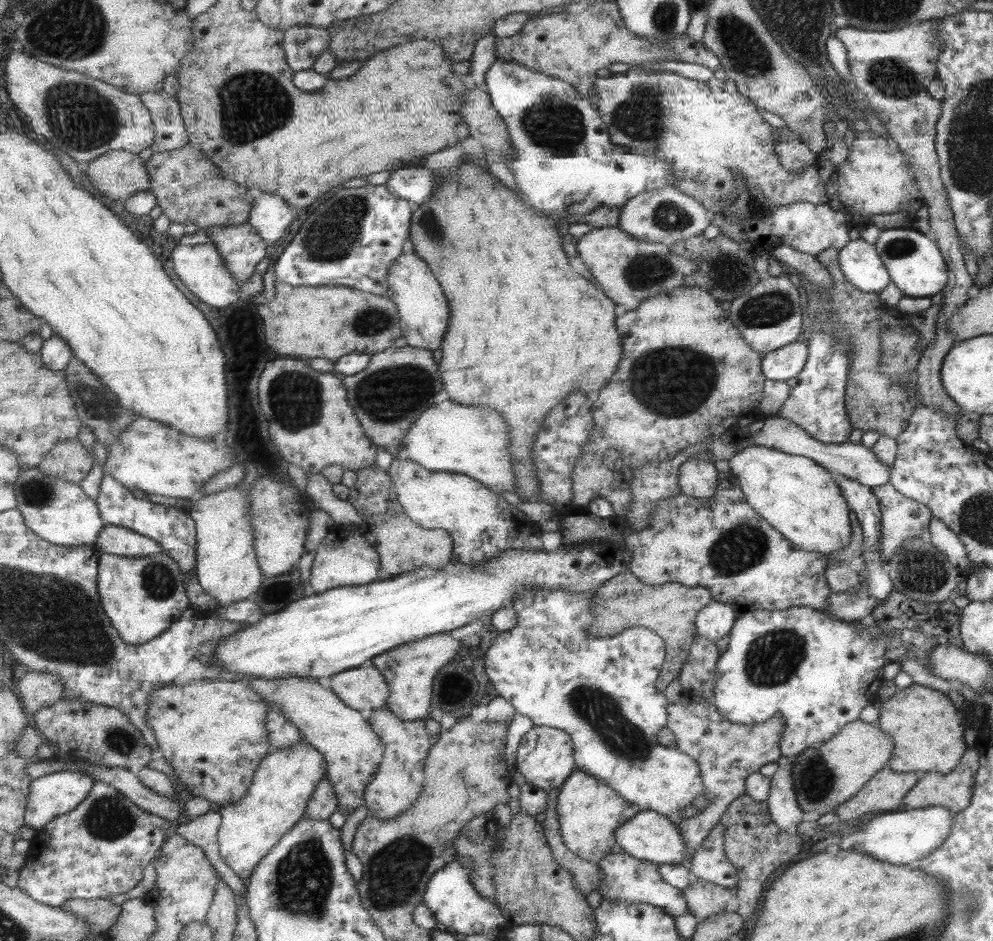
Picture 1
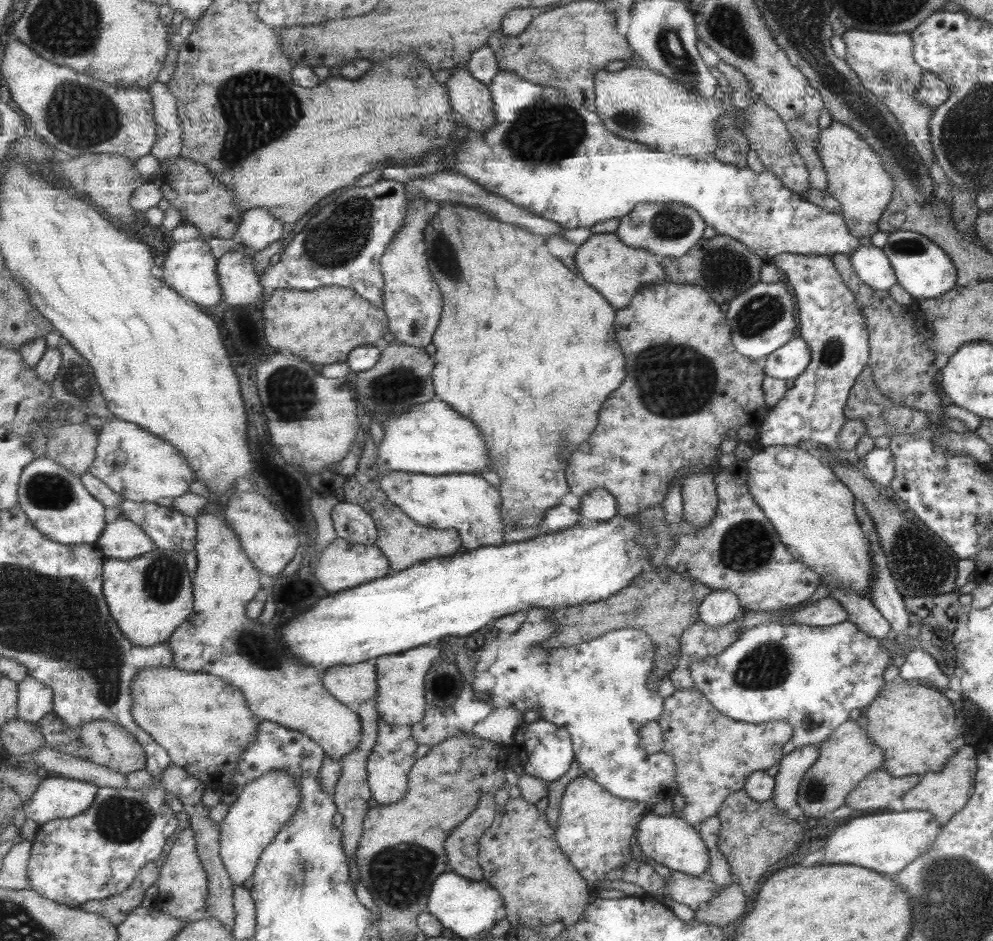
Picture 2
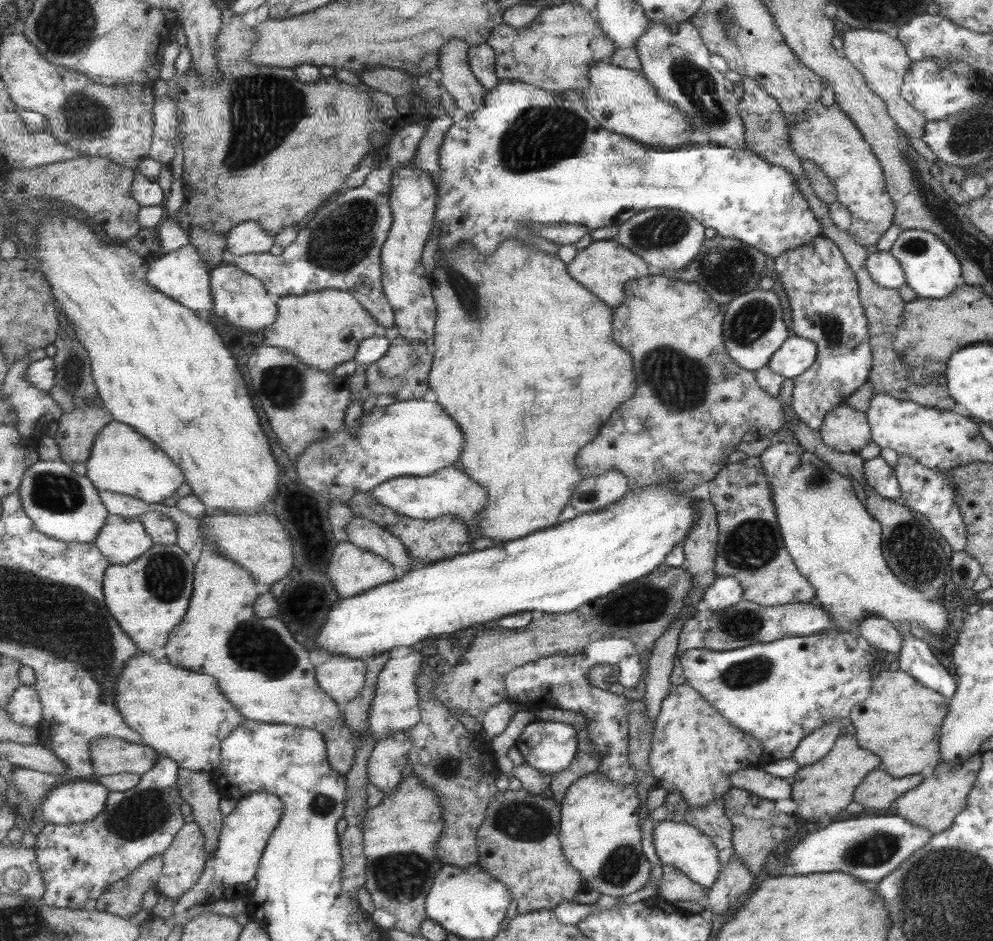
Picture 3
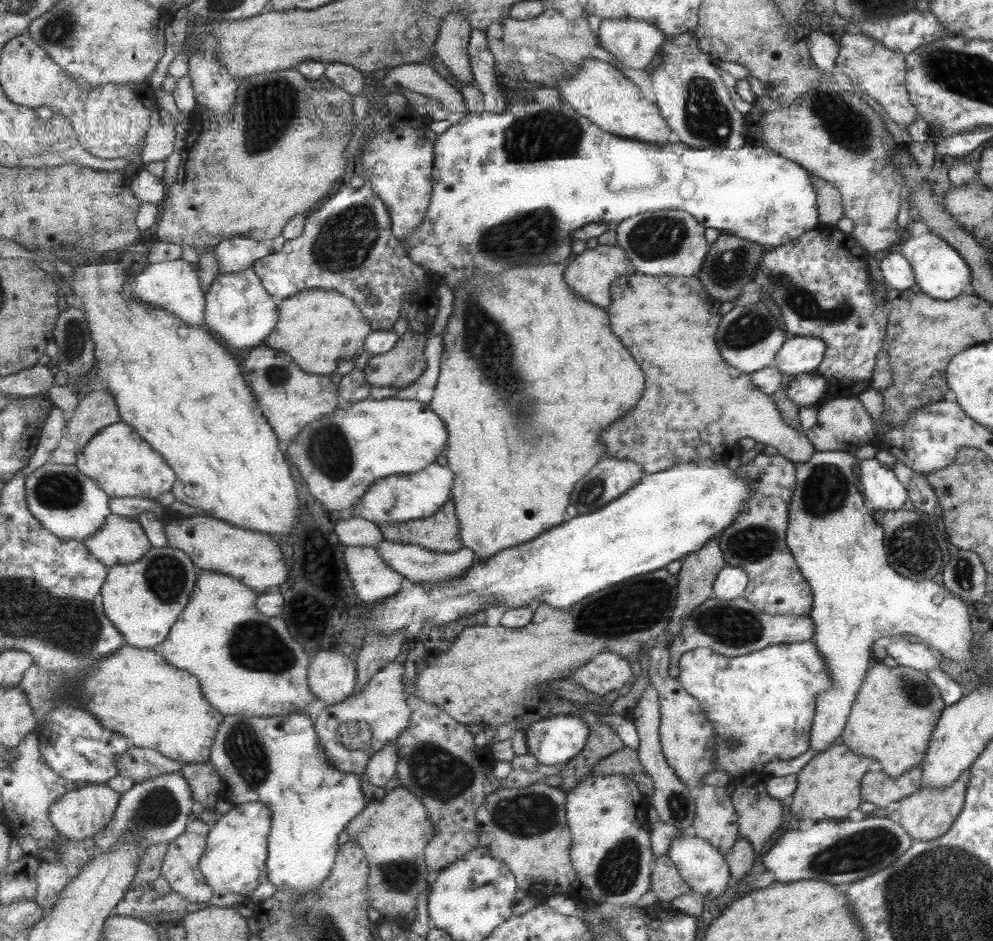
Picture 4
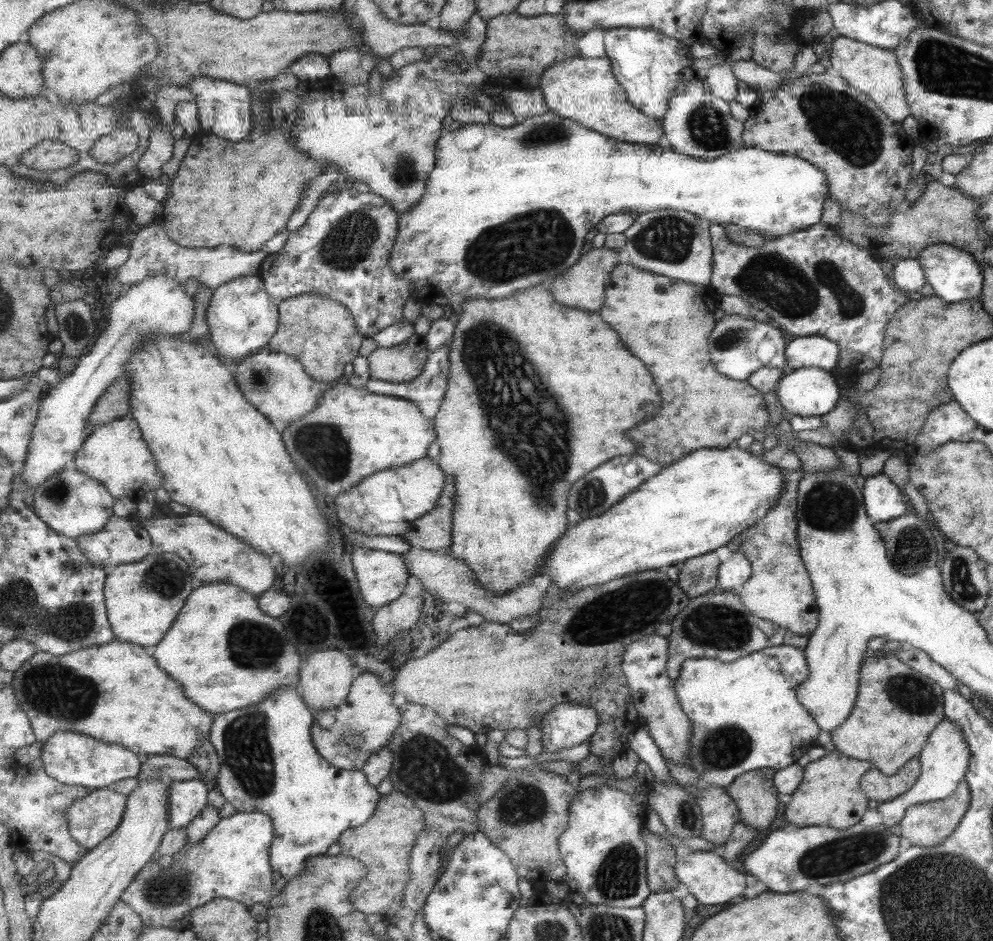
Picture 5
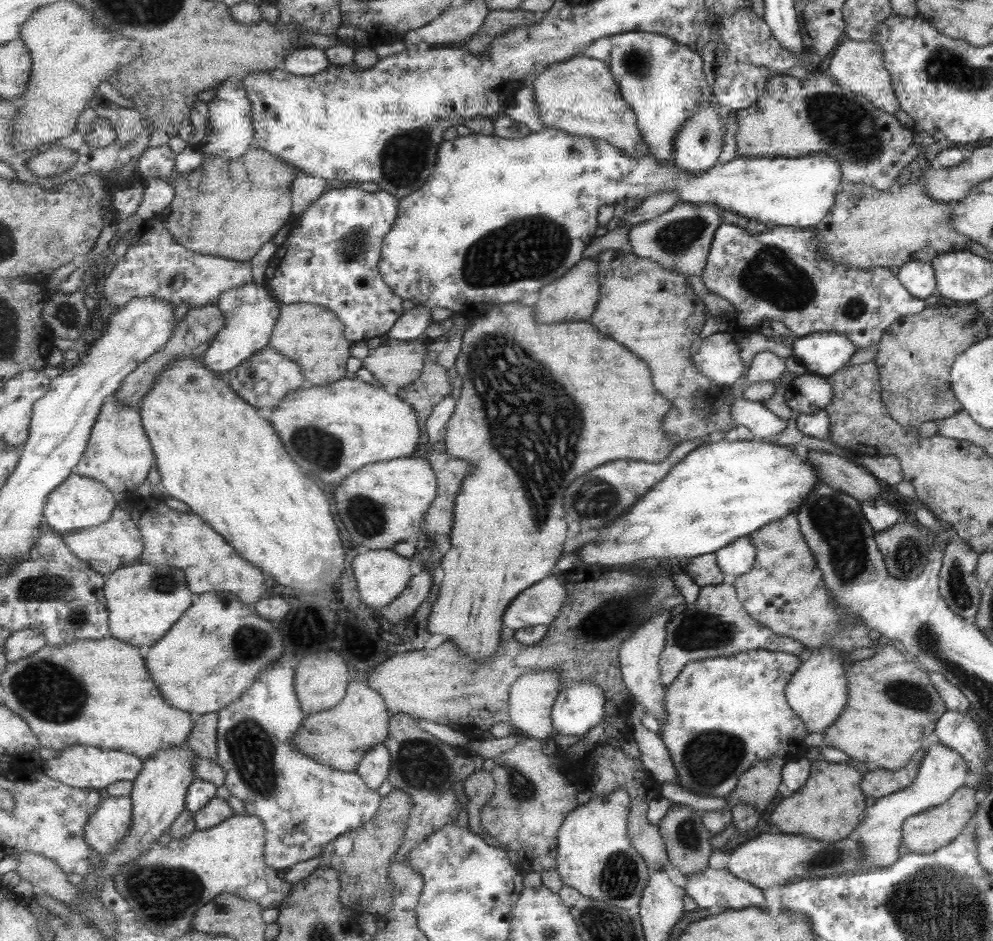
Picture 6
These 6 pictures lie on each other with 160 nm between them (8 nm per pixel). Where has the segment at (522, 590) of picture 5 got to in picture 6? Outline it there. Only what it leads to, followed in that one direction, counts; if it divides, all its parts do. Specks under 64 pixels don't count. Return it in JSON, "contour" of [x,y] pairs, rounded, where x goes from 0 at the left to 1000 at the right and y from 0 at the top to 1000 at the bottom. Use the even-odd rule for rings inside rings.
{"contour":[[[563,606],[558,607],[558,610],[538,621],[534,626],[528,627],[519,635],[507,654],[508,665],[516,667],[518,671],[539,664],[554,665],[554,661],[563,655],[566,642],[570,639],[571,625],[564,617],[563,609]]]}

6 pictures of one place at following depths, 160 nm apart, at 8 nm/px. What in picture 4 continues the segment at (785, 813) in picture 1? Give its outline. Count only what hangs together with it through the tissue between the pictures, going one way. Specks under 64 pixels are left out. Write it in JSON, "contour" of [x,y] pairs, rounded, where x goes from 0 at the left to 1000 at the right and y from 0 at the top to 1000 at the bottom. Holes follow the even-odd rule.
{"contour":[[[837,478],[833,480],[821,479],[810,492],[801,492],[801,516],[800,523],[797,524],[795,537],[793,539],[793,561],[792,561],[792,579],[796,583],[796,588],[800,592],[800,596],[804,600],[804,605],[807,607],[809,614],[816,622],[816,627],[819,629],[819,642],[815,649],[815,657],[820,661],[821,673],[817,680],[822,684],[825,693],[828,695],[834,713],[838,718],[838,729],[832,731],[829,735],[826,735],[822,740],[822,755],[820,758],[819,770],[817,772],[815,790],[816,796],[819,800],[826,800],[838,793],[837,790],[849,779],[849,774],[853,769],[853,763],[856,761],[856,750],[860,745],[862,738],[864,736],[865,724],[869,716],[872,716],[873,711],[879,705],[876,688],[881,683],[890,682],[894,678],[906,677],[909,673],[919,674],[923,680],[935,683],[942,689],[942,694],[950,700],[951,704],[957,701],[966,701],[968,708],[974,711],[982,710],[982,697],[978,694],[978,671],[977,663],[979,658],[978,646],[968,644],[966,638],[960,630],[957,630],[947,620],[938,616],[915,616],[909,614],[906,610],[903,610],[895,598],[889,582],[888,576],[888,561],[877,550],[878,544],[875,544],[874,540],[871,540],[869,536],[869,528],[863,523],[863,516],[859,514],[859,506],[857,506],[857,497],[859,497],[859,491],[863,491],[863,488],[859,486],[859,481],[849,480],[848,478]]]}

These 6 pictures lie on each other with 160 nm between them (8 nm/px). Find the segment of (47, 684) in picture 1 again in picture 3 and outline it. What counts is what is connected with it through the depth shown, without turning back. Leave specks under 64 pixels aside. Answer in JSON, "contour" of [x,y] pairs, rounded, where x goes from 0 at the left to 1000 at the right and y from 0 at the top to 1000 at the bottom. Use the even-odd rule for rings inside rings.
{"contour":[[[22,727],[15,734],[6,756],[15,769],[27,774],[38,773],[43,766],[43,747],[37,731]]]}

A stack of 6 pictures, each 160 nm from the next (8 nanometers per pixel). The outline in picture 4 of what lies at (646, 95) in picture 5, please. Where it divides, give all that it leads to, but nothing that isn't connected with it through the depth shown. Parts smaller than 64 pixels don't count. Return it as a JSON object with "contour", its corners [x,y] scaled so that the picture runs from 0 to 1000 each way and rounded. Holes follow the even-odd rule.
{"contour":[[[610,19],[606,20],[603,29],[604,35],[601,39],[604,48],[612,53],[616,61],[628,68],[629,72],[646,74],[650,77],[652,68],[656,66],[658,58],[666,52],[668,45],[672,40],[663,30],[656,28],[655,23],[632,19]]]}

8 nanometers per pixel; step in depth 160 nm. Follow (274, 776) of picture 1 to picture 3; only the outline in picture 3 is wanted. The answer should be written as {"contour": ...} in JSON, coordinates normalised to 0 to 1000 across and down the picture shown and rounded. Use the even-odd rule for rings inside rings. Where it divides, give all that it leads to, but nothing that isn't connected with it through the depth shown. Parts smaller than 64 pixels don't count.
{"contour":[[[259,842],[240,851],[238,861],[227,868],[219,906],[209,910],[204,931],[197,942],[187,948],[178,966],[187,968],[202,961],[239,956],[253,950],[249,939],[258,933],[270,895],[284,872],[286,863],[288,854],[280,844]]]}

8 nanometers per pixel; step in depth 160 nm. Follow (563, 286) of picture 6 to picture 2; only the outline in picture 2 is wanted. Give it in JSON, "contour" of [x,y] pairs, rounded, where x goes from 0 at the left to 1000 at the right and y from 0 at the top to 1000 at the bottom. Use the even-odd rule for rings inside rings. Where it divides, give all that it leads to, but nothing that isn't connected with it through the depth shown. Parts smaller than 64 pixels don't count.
{"contour":[[[620,248],[595,249],[579,271],[580,286],[595,304],[620,328],[635,324],[639,313],[656,302],[670,300],[671,291],[664,273],[652,266],[631,261]]]}

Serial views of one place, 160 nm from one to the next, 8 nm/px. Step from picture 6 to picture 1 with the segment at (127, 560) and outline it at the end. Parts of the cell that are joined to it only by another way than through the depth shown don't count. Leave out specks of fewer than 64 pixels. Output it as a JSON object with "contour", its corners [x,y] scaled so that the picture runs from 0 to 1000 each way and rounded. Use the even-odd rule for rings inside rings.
{"contour":[[[105,559],[97,579],[103,588],[123,592],[146,593],[165,587],[165,582],[156,573],[121,559]]]}

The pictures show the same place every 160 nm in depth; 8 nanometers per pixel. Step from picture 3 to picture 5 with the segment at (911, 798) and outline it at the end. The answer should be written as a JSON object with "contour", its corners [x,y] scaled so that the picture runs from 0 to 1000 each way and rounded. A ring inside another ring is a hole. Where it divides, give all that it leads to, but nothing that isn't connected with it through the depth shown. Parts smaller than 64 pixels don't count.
{"contour":[[[968,830],[962,837],[961,843],[958,843],[954,848],[914,857],[904,874],[905,888],[913,891],[917,899],[936,900],[950,897],[949,895],[964,880],[965,874],[969,871],[970,865],[976,859],[976,854],[977,840],[974,833]]]}

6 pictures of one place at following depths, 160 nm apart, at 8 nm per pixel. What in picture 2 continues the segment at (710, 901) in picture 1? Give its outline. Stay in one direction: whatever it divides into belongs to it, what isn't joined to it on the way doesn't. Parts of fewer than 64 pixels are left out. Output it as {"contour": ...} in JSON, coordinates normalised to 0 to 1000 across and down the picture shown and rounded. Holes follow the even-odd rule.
{"contour":[[[675,926],[671,934],[672,951],[676,956],[702,967],[725,946],[713,932]]]}

